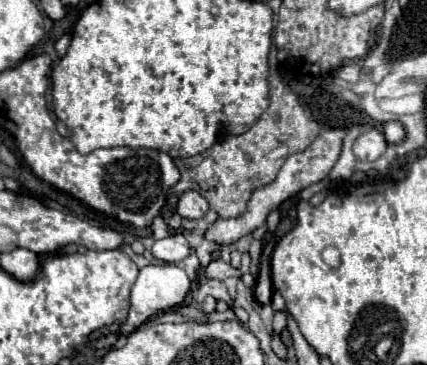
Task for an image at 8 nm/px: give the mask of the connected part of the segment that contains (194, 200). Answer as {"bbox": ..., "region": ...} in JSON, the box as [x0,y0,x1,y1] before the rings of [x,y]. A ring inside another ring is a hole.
{"bbox":[176,190,208,218],"region":[[[186,190],[180,200],[178,200],[178,208],[176,212],[182,218],[202,218],[208,212],[208,202],[194,190]]]}

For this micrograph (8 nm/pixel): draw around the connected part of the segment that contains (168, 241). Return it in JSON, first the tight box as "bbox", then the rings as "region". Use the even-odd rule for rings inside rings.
{"bbox":[152,234,190,264],"region":[[[172,234],[168,238],[156,240],[152,246],[152,256],[170,264],[176,264],[182,258],[186,258],[188,252],[190,252],[190,246],[182,234]]]}

